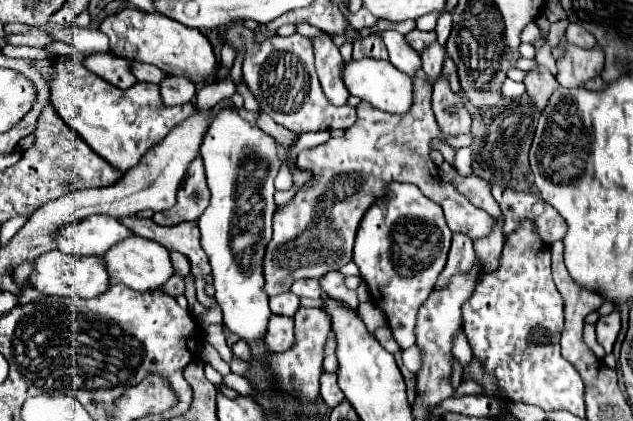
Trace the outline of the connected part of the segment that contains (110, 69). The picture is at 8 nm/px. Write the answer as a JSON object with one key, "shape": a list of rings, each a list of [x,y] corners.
{"shape":[[[94,53],[84,57],[82,65],[96,73],[98,77],[102,77],[104,81],[120,87],[120,89],[128,89],[136,83],[136,77],[130,73],[130,69],[126,69],[126,59],[122,57],[114,57],[112,53]]]}

